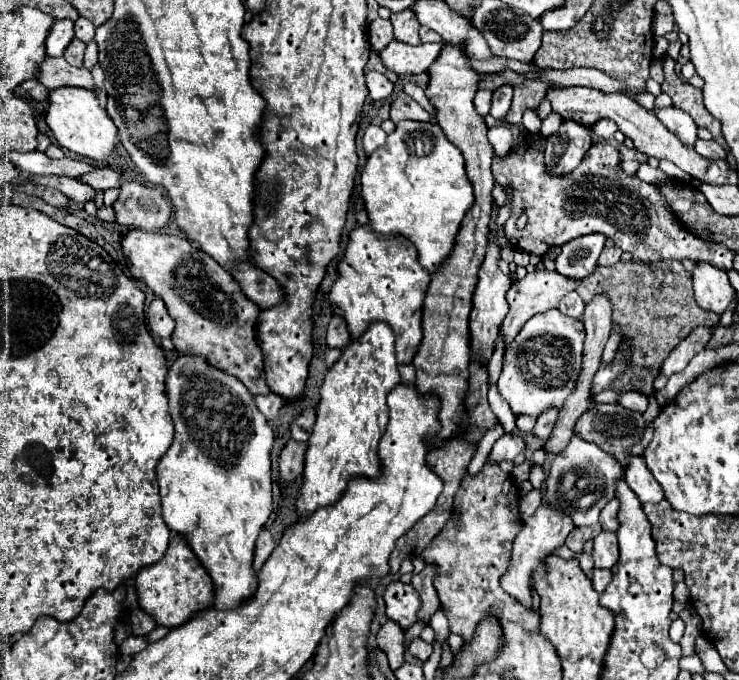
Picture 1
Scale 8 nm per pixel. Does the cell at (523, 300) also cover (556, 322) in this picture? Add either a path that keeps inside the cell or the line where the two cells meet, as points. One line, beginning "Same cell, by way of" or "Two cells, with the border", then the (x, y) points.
Two cells, with the border (507, 346), (512, 345), (525, 322), (528, 322), (535, 314), (558, 308)

